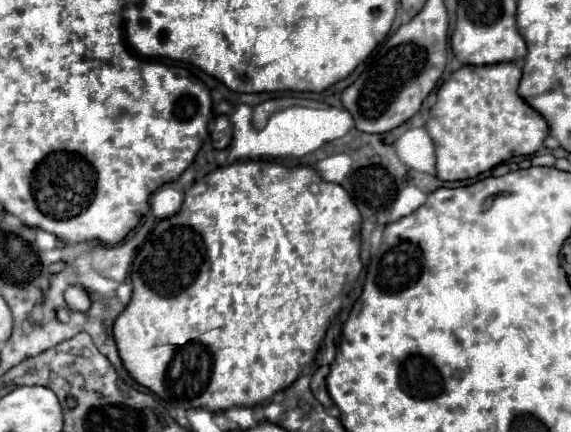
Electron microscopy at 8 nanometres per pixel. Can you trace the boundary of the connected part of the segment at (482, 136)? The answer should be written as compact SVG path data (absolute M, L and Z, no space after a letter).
M516 62L484 64L484 66L462 66L456 70L450 80L446 80L436 92L436 104L430 108L430 118L426 130L436 146L436 176L440 180L466 180L476 178L478 174L506 162L512 156L530 156L538 152L548 136L550 128L544 116L528 106L518 96L518 82L522 70Z

